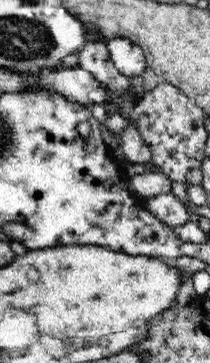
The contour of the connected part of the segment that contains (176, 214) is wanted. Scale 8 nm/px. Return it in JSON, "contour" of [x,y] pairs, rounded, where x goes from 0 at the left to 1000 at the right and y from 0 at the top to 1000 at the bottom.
{"contour":[[[819,526],[714,545],[686,570],[810,628],[905,612],[905,587]]]}

